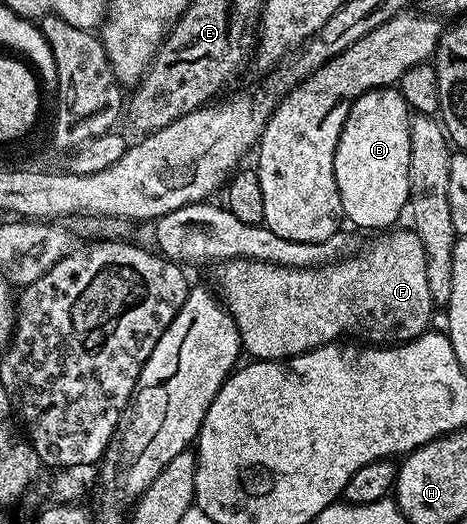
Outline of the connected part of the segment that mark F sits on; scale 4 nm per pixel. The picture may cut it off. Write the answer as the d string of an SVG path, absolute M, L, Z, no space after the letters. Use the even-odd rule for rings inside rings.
M388 229L377 234L376 239L369 247L361 246L355 253L337 263L326 263L322 267L283 267L277 263L266 263L263 259L226 259L215 264L216 287L215 294L218 296L228 314L232 316L234 325L240 334L240 345L245 352L248 351L253 360L256 361L287 361L293 359L295 355L301 355L307 351L312 351L316 347L324 347L328 343L335 343L343 340L343 335L353 335L353 340L363 341L368 345L395 345L397 343L409 343L411 339L417 339L429 330L429 316L434 310L427 289L426 277L426 253L423 251L422 241L416 236L412 229L407 231L396 231L400 229Z

